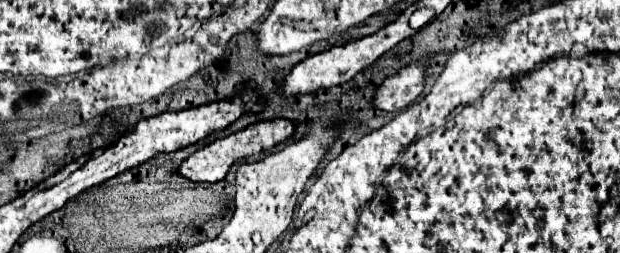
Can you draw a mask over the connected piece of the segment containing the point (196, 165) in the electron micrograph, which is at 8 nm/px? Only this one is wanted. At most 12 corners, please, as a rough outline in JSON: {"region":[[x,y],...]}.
{"region":[[290,119],[258,121],[192,153],[180,175],[216,183],[238,159],[290,139]]}

